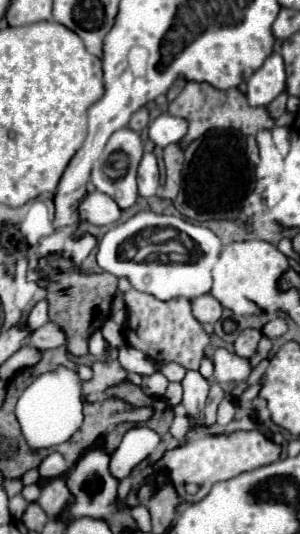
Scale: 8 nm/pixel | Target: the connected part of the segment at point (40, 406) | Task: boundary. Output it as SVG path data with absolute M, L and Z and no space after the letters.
M56 368L38 376L18 398L16 418L22 434L32 448L52 448L66 442L82 426L82 390L80 376L68 368Z

